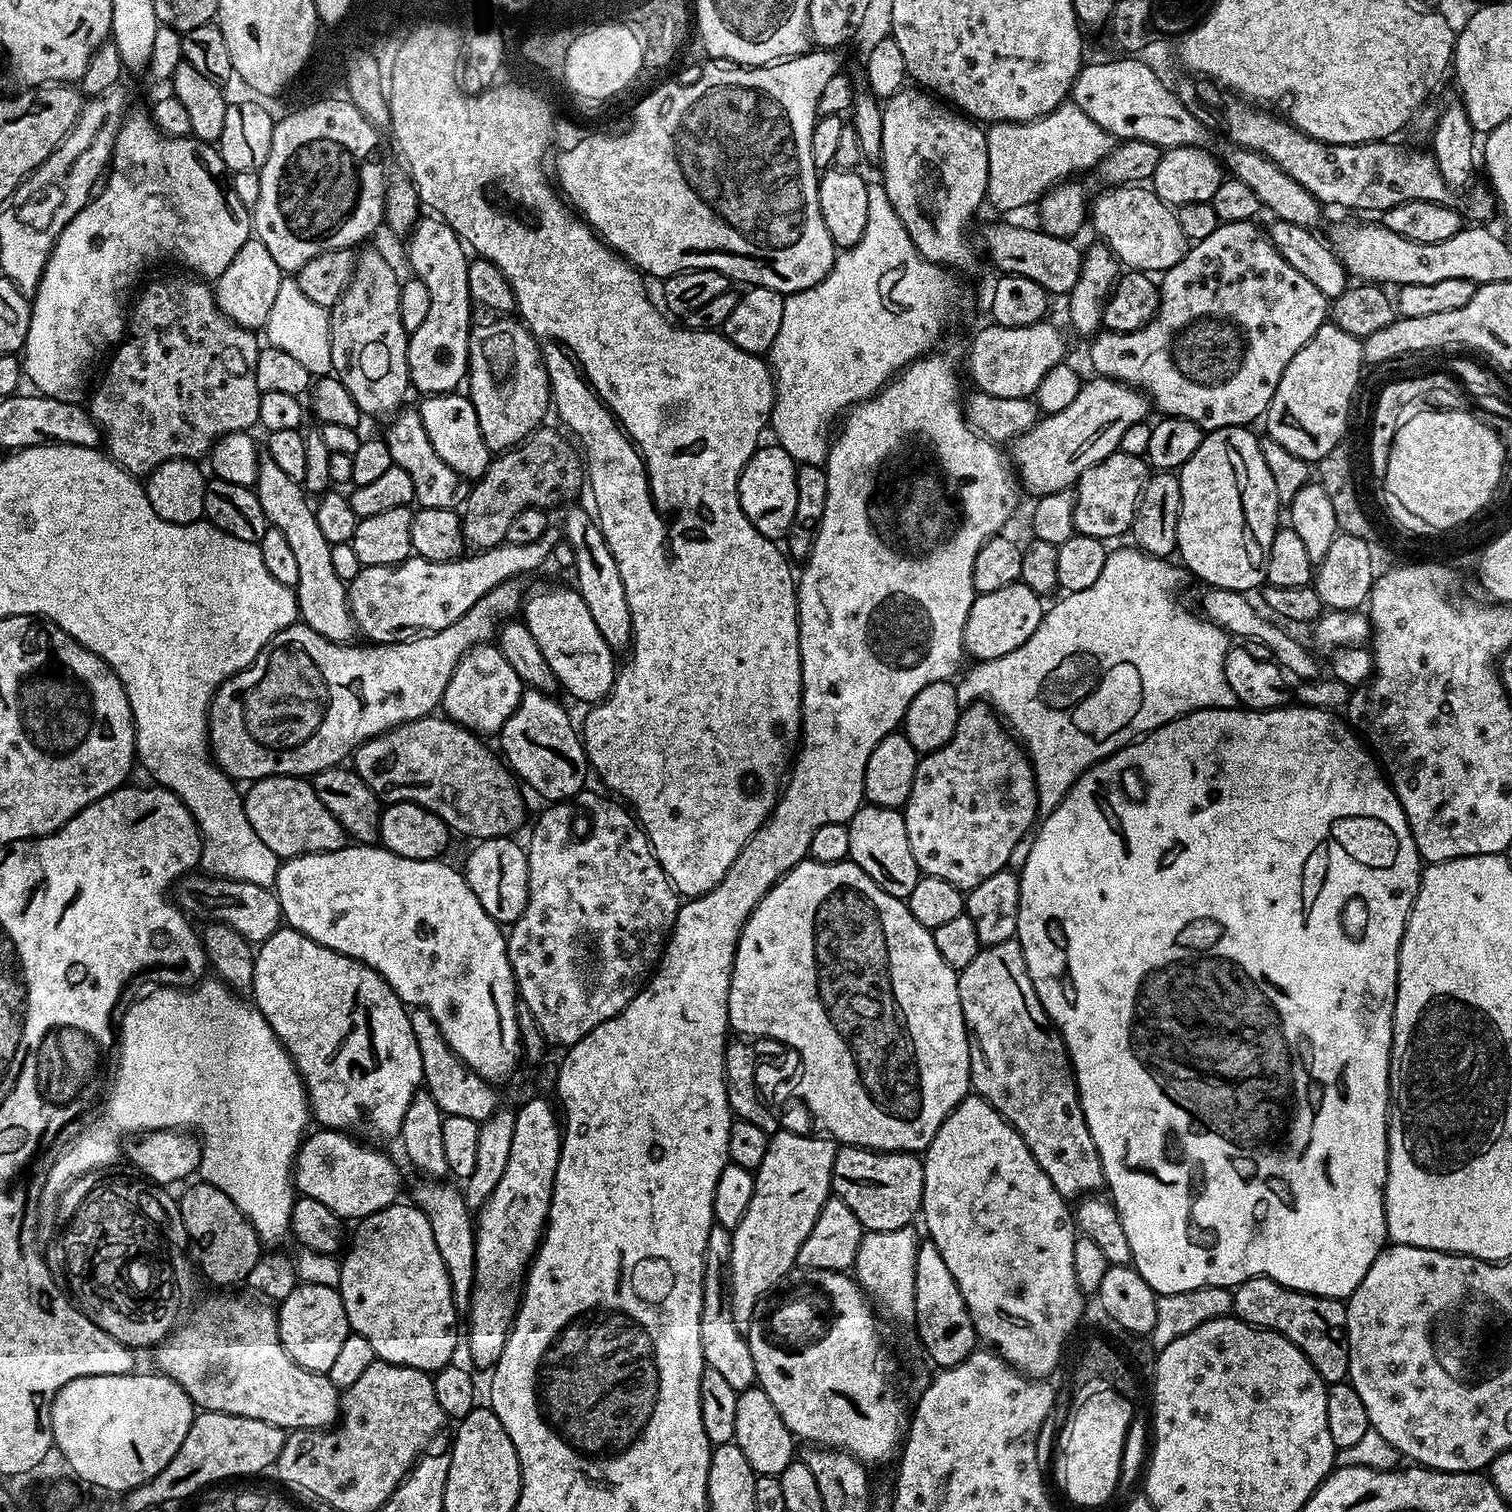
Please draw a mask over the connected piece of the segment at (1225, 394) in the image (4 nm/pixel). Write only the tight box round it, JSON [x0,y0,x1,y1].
[1091,220,1330,430]

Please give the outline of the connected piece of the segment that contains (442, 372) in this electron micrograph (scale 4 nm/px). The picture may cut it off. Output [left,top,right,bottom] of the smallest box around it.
[408,218,474,394]

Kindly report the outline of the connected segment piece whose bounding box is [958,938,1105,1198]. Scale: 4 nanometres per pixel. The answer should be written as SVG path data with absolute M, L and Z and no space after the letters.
M1013 938L981 947L978 958L974 958L970 966L959 969L958 998L962 1002L964 1025L968 1031L971 1087L975 1095L984 1097L994 1110L998 1110L998 1114L1002 1114L1006 1123L1018 1130L1038 1166L1046 1170L1046 1178L1054 1182L1054 1190L1061 1192L1065 1198L1083 1198L1099 1193L1105 1187L1104 1171L1094 1138L1090 1138L1090 1126L1086 1126L1072 1059L1068 1057L1068 1048L1059 1030L1046 1014L1034 990L1034 982L1030 982L1020 943Z

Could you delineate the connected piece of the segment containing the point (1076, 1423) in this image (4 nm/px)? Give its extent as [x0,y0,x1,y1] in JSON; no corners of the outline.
[1058,1380,1134,1508]

